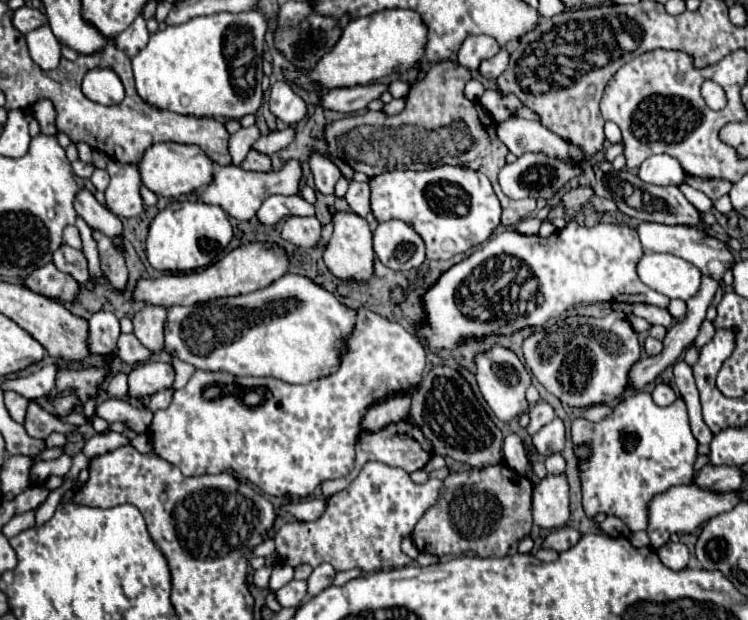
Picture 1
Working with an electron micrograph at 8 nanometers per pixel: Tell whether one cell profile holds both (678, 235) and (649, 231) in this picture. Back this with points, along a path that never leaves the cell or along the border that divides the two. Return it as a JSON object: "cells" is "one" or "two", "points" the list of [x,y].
{"cells":"one","points":[[664,231]]}

